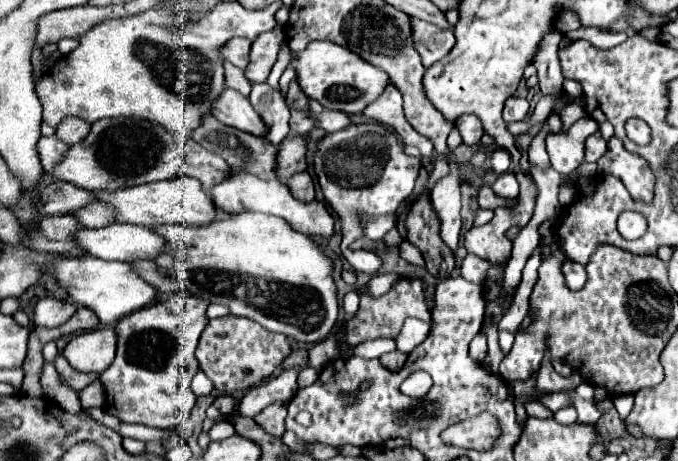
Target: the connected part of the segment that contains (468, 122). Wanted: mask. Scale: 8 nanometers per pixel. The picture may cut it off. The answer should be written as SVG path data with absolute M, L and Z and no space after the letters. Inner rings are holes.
M461 116L457 120L457 128L463 136L463 144L467 144L467 146L475 146L483 136L481 120L477 120L477 116Z

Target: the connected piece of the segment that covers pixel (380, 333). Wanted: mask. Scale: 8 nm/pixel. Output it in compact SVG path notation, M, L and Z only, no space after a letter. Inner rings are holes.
M399 280L387 294L383 294L383 298L381 296L373 298L369 294L361 294L359 298L361 298L359 312L355 314L353 320L349 320L345 324L345 336L341 338L349 346L357 346L365 340L375 340L375 338L395 338L401 332L405 318L417 318L423 322L431 320L431 314L425 308L423 288L421 288L419 280ZM369 304L371 304L371 308L365 308Z

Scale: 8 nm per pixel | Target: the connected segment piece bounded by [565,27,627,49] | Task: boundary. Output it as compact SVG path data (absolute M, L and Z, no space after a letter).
M580 27L576 31L566 31L565 34L572 40L585 39L601 49L612 48L627 39L625 32L608 32L595 27Z

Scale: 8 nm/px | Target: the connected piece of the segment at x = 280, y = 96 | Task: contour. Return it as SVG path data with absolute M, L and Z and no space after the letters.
M259 82L253 84L249 100L269 126L265 138L271 140L273 144L281 144L281 140L289 134L289 108L285 102L285 94L277 88L273 90L267 82Z

